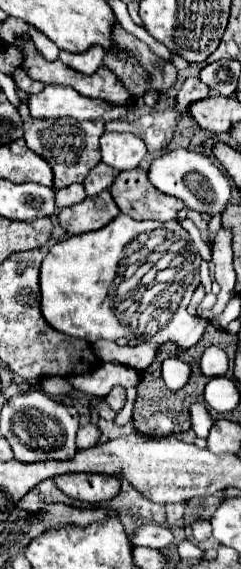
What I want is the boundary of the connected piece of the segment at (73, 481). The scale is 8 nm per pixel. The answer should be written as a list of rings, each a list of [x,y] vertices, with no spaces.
[[[65,473],[65,475],[57,475],[55,485],[69,497],[79,499],[79,501],[89,501],[89,503],[99,503],[99,501],[107,501],[111,497],[117,495],[119,491],[119,479],[113,477],[109,479],[109,475],[89,475],[89,473]]]

